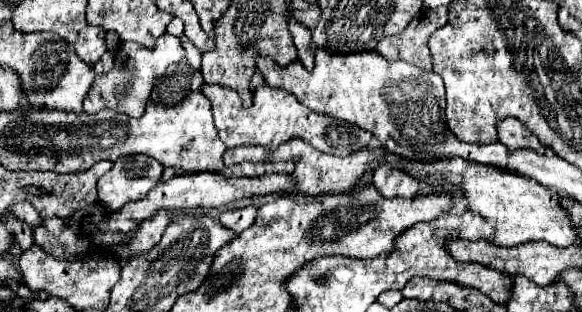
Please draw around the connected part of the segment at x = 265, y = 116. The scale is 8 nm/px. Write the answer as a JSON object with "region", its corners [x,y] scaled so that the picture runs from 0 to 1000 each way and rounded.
{"region":[[[351,269],[351,301],[368,340],[368,378],[371,378],[371,417],[381,442],[381,455],[392,474],[405,468],[457,468],[457,474],[478,474],[485,455],[502,449],[502,442],[519,442],[533,468],[540,468],[550,487],[574,494],[574,500],[598,500],[612,481],[622,481],[639,429],[612,410],[608,397],[540,365],[526,340],[519,340],[505,301],[485,288],[485,282],[467,282],[467,276],[447,276],[436,288],[436,340],[426,353],[416,340],[412,308],[405,308],[399,288],[388,288],[385,276],[375,269]]]}

